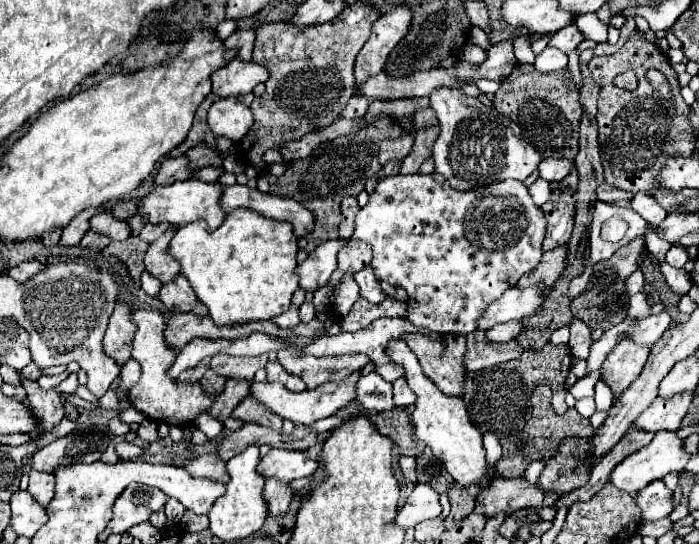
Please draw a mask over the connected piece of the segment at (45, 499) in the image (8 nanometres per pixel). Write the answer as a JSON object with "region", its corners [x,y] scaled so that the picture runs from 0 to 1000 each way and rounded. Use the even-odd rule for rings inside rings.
{"region":[[[43,864],[40,904],[52,915],[52,923],[57,930],[69,930],[72,919],[74,919],[74,912],[77,912],[77,875]]]}

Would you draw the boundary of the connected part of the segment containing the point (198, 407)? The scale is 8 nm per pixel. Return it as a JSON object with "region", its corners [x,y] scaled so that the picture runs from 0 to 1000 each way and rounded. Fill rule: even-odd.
{"region":[[[192,570],[189,592],[195,596],[195,610],[189,625],[189,658],[203,673],[203,695],[183,717],[186,743],[223,776],[237,776],[252,783],[266,783],[278,776],[280,761],[298,754],[306,732],[295,728],[286,706],[258,706],[246,695],[237,695],[235,684],[246,669],[252,647],[235,632],[235,618],[232,618],[232,607],[237,603],[235,581],[217,570]]]}

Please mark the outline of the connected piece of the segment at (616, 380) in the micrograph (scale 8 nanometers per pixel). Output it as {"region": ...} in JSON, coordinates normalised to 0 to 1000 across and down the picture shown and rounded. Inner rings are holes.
{"region":[[[901,625],[884,629],[858,676],[858,699],[867,702],[876,724],[890,724],[918,684],[930,636],[913,636]]]}

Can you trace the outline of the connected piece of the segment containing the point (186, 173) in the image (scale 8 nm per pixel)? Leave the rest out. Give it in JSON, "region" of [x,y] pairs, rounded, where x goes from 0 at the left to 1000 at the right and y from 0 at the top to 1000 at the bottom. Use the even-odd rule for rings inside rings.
{"region":[[[240,290],[229,301],[220,338],[246,338],[252,331],[269,331],[275,320],[275,309],[269,305],[266,290]]]}

